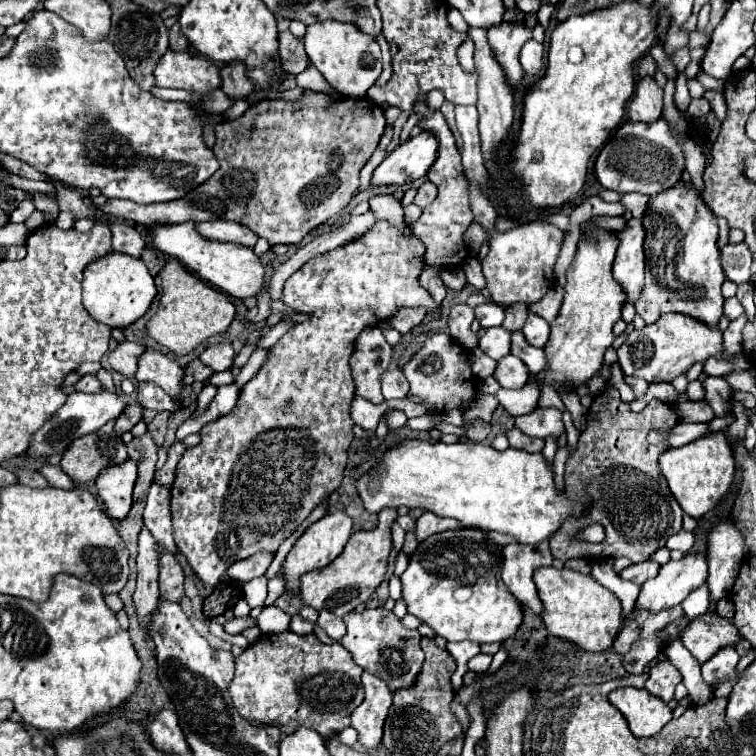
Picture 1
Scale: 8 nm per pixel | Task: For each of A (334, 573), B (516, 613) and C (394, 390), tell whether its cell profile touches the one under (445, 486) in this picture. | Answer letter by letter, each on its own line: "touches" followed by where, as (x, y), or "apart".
A: touches (387, 507)
B: touches (474, 527)
C: apart

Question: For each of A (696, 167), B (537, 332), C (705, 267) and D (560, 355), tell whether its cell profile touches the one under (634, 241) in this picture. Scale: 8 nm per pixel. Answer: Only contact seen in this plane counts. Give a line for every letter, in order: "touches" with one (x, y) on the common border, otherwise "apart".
A: apart
B: apart
C: touches (644, 261)
D: touches (611, 268)

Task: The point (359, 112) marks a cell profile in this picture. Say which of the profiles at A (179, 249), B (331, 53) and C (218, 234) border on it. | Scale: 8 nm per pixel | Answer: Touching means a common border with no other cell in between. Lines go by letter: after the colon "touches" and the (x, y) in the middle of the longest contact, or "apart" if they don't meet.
A: touches (172, 223)
B: touches (354, 98)
C: touches (233, 221)

